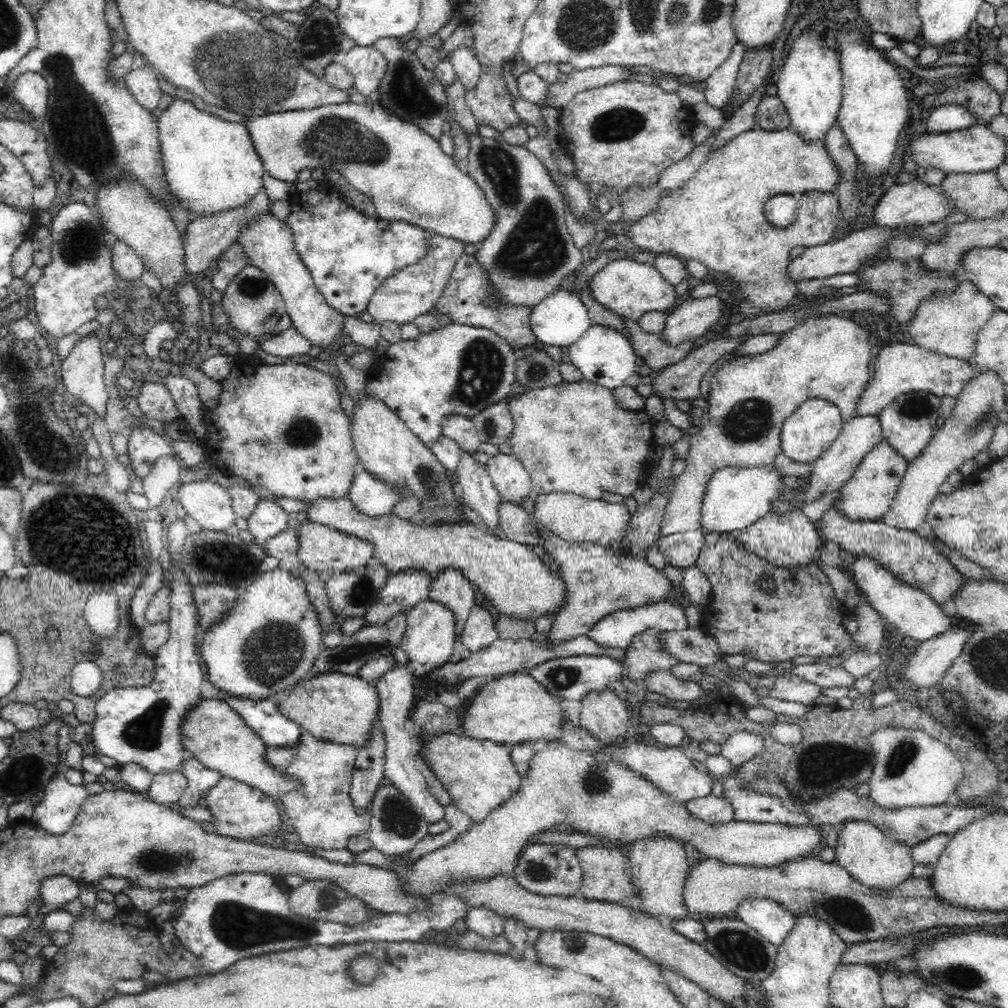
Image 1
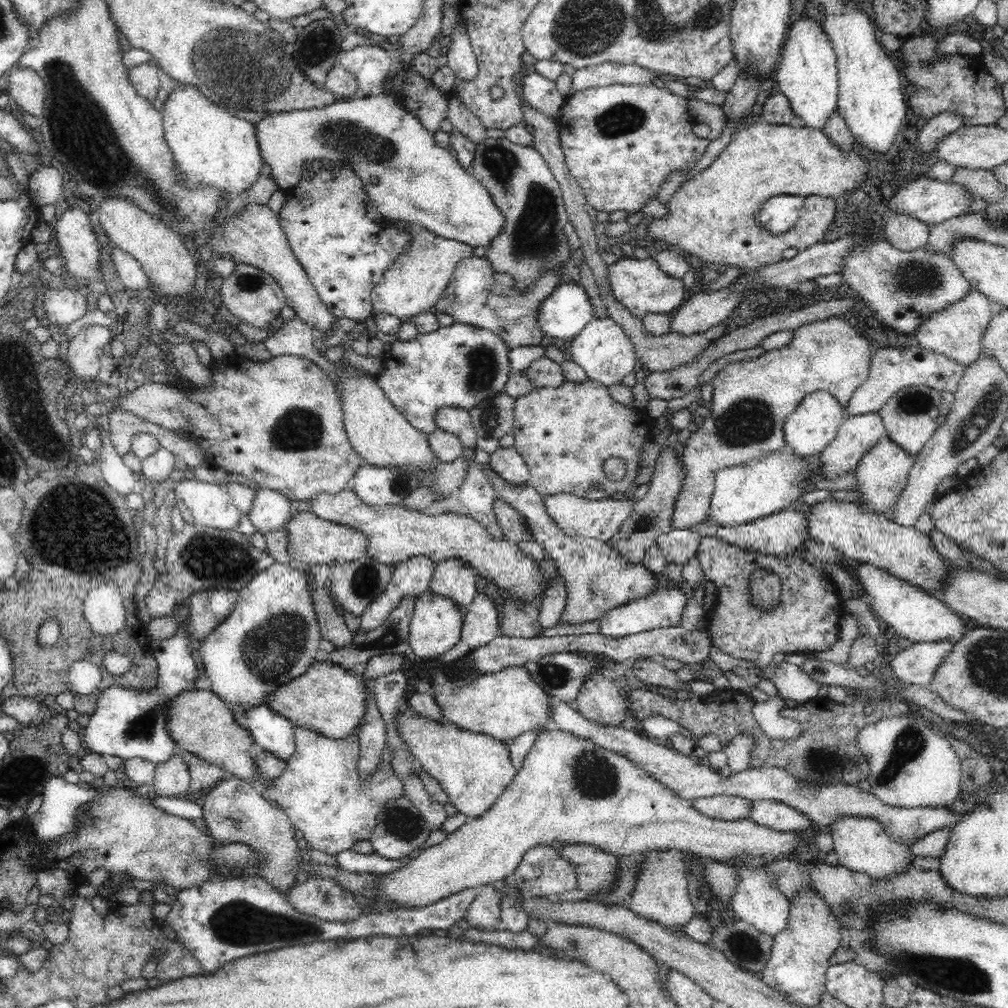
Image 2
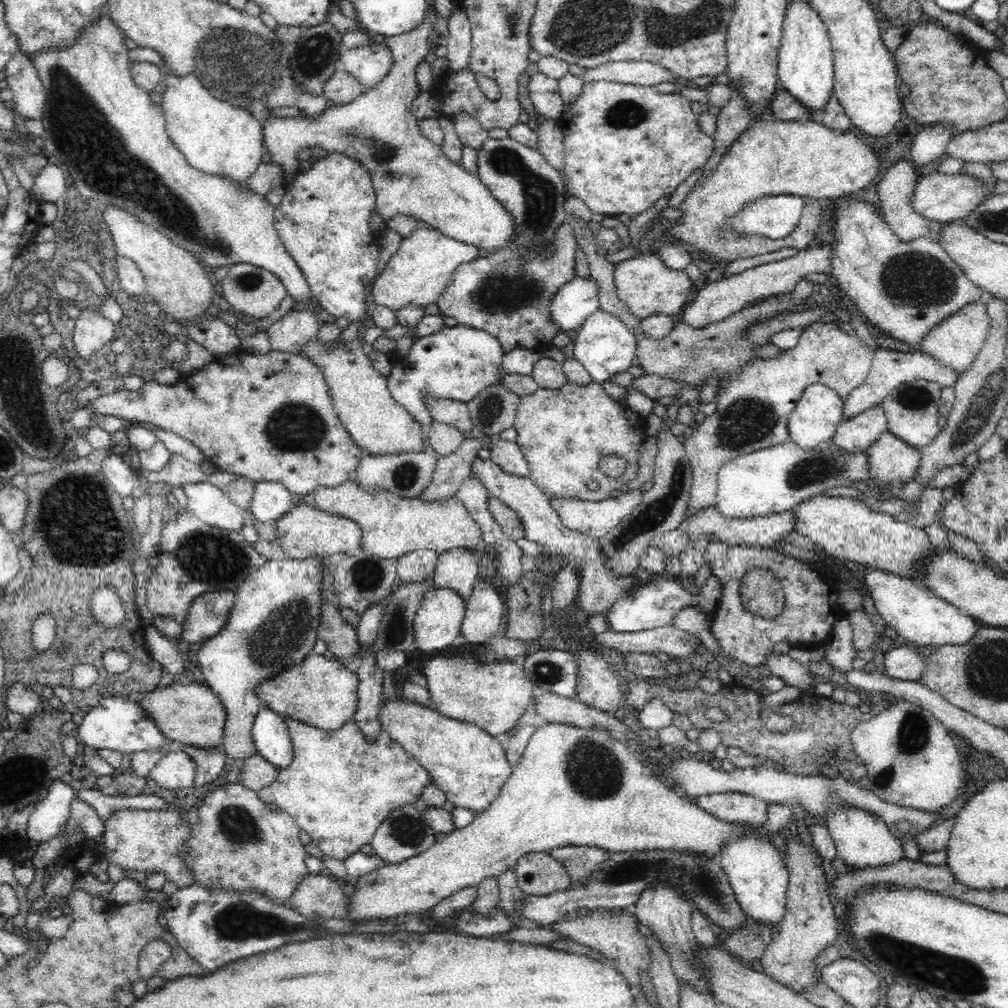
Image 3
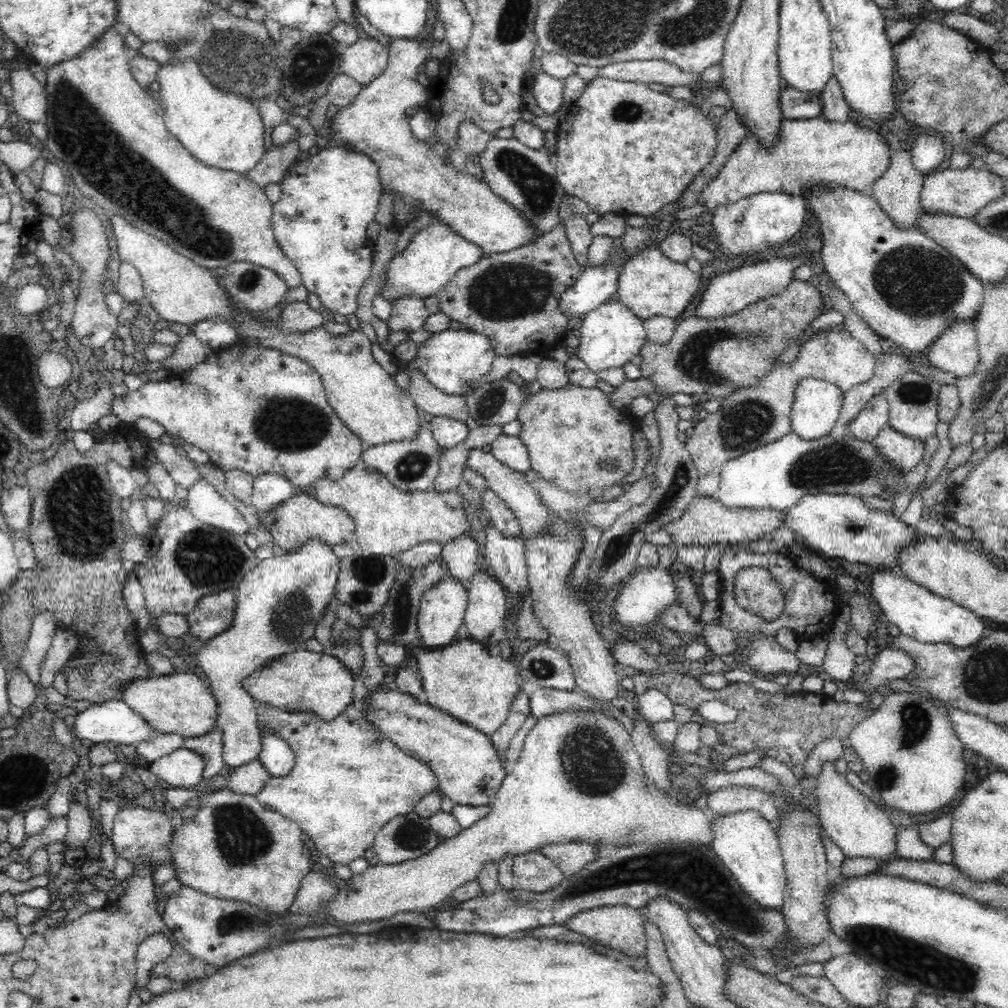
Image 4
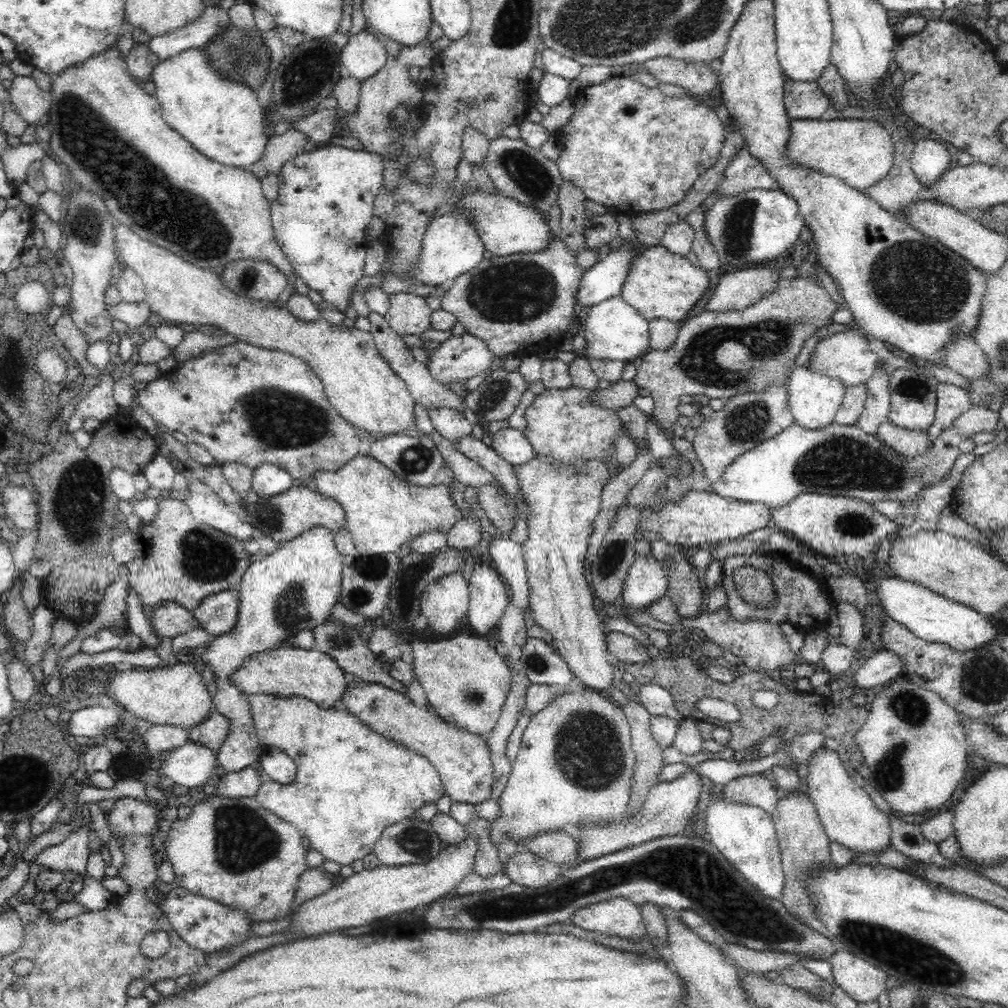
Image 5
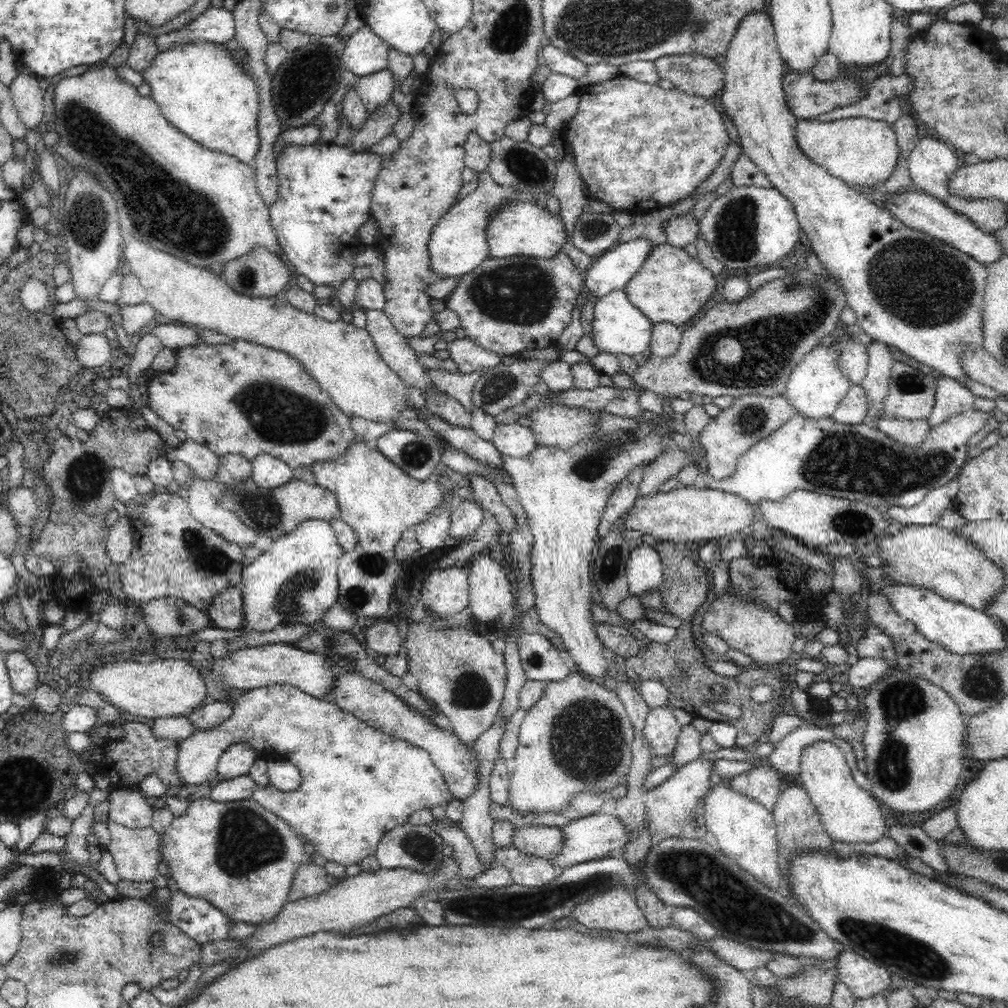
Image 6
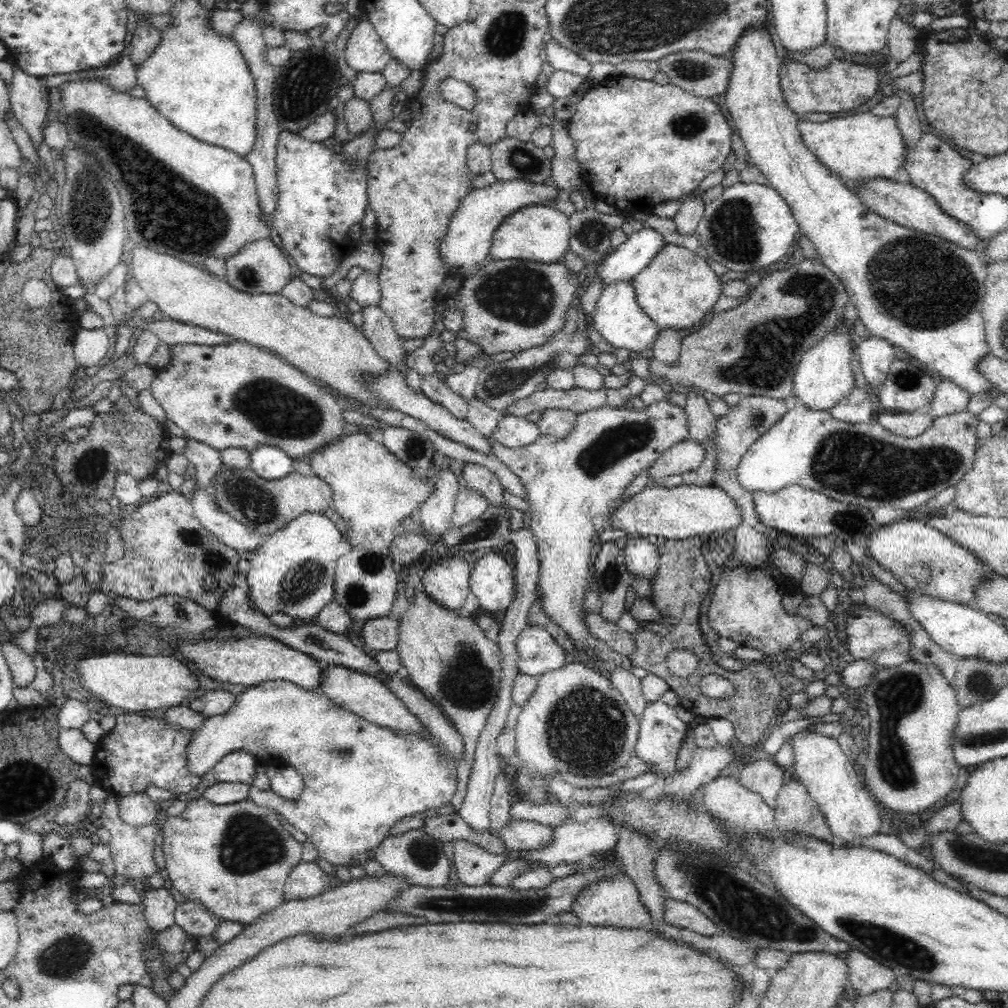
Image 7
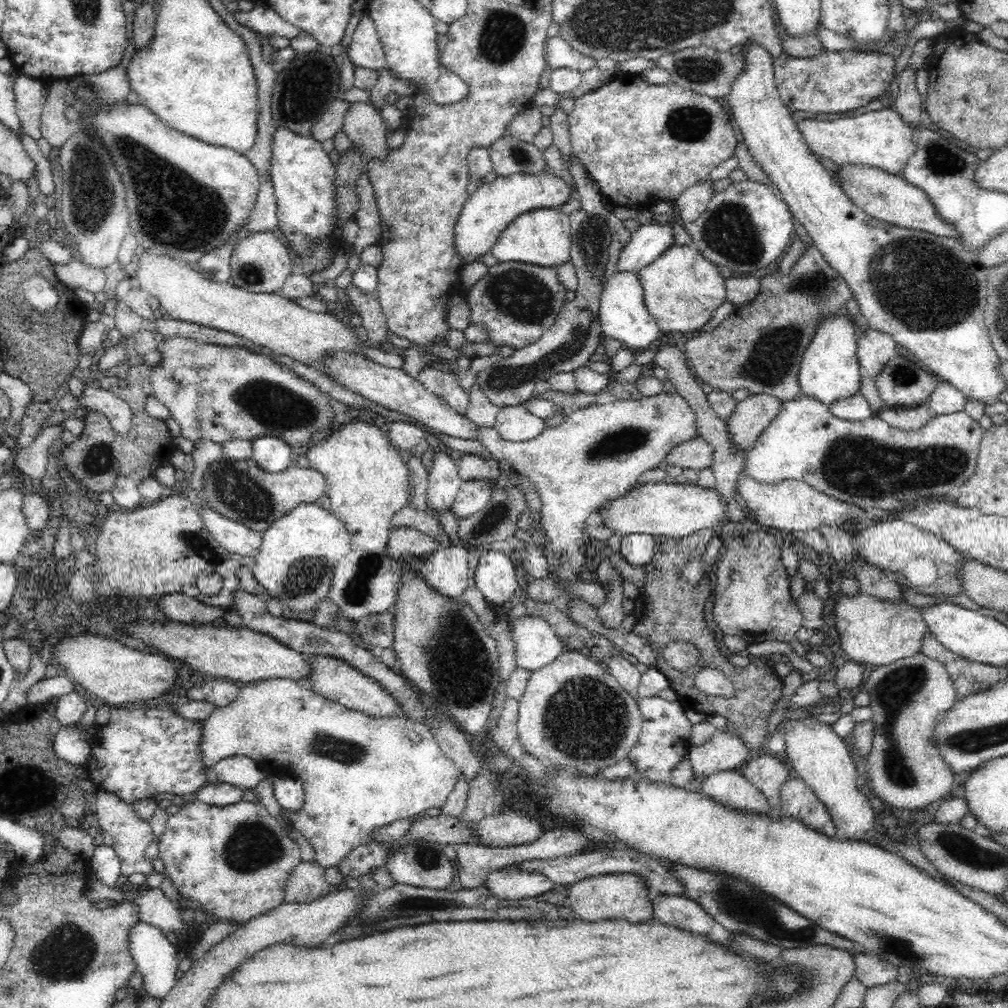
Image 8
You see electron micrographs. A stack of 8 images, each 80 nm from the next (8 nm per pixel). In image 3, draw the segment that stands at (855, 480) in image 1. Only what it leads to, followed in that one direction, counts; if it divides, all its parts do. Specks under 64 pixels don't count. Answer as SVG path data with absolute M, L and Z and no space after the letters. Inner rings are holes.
M886 431L868 447L868 485L880 490L879 495L888 491L888 499L894 495L894 489L913 479L920 462L920 451L904 443L894 434Z

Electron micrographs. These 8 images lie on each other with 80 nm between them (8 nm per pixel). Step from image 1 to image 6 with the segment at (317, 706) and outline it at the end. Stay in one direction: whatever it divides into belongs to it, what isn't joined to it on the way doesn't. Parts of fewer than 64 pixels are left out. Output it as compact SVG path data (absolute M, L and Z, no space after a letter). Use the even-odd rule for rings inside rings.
M268 644L259 648L238 650L232 656L224 658L221 663L216 660L215 665L224 674L223 678L230 688L244 692L272 685L290 685L314 699L329 700L337 679L332 673L334 664L330 658L318 651L304 651L287 644Z

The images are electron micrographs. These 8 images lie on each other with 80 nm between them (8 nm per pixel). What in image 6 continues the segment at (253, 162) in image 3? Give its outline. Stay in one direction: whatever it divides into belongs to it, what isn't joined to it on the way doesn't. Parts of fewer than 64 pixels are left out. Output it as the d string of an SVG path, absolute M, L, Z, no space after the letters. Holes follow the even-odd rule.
M202 42L174 48L172 52L159 52L143 78L152 89L150 98L172 126L214 153L253 164L260 148L259 92L253 78L235 64L225 48Z

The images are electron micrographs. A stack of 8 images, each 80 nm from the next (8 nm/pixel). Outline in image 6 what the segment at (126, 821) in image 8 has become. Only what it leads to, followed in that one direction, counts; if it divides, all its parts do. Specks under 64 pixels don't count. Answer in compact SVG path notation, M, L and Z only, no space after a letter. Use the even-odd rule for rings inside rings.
M106 820L111 842L107 846L116 864L119 877L133 882L153 881L161 862L161 846L157 832L148 827L129 829Z

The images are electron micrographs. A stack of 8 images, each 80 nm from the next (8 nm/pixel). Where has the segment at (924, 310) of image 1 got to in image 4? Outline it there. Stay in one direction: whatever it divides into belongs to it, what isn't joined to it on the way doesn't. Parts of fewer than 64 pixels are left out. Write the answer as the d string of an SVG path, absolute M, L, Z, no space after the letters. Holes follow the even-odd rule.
M976 318L954 321L930 346L926 346L928 361L940 370L951 372L957 379L974 374L979 354L975 322Z

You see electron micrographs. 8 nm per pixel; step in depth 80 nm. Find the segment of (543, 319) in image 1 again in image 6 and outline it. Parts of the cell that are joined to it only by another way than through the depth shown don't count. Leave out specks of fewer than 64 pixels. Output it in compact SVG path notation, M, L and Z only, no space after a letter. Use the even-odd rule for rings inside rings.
M634 239L619 243L602 253L586 272L583 284L595 300L610 291L624 291L630 277L646 260L650 248L648 239Z

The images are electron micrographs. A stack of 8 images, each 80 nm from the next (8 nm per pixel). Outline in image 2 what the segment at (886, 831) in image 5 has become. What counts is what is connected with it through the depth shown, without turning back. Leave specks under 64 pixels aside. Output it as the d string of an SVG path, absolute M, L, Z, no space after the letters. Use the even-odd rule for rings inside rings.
M844 817L830 825L834 850L838 855L838 864L855 873L862 873L874 881L881 881L901 875L912 865L913 856L909 845L890 841L880 823L874 819Z

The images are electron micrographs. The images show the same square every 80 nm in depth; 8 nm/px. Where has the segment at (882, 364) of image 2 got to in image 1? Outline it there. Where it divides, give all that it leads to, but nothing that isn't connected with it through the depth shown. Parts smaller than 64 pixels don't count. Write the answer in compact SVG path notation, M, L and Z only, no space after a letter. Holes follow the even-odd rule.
M892 344L886 346L876 358L874 378L866 385L857 404L857 416L877 416L887 404L901 394L922 391L943 396L959 397L963 388L974 378L974 368L965 360L944 356L920 346Z

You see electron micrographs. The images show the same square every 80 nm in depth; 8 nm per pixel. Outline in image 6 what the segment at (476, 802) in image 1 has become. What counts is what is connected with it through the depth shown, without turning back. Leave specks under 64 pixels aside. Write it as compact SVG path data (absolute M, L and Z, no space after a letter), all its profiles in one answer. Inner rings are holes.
M360 673L344 674L335 680L331 699L343 711L352 713L362 722L378 729L382 734L404 740L414 747L421 748L430 755L434 766L442 773L452 798L462 801L478 792L479 766L477 752L472 744L464 744L448 727L438 721L424 716L417 709L406 704L400 696L386 690L380 683L364 677Z

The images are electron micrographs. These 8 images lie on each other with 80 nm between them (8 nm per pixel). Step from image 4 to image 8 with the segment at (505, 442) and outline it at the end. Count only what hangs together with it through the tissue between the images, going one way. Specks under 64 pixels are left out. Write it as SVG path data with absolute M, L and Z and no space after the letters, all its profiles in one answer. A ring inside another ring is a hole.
M522 405L501 408L494 428L504 441L513 443L532 440L545 429L544 421L531 415Z

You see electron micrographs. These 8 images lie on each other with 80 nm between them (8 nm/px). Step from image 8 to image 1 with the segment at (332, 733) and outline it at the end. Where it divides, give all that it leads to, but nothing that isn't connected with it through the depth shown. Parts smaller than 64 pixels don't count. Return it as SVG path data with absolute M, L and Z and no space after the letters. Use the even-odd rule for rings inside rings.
M302 730L297 744L297 753L293 763L285 774L302 785L301 792L290 792L279 798L284 804L286 814L294 826L299 842L314 848L346 849L350 836L368 833L370 812L358 815L350 803L349 787L352 782L352 770L356 758L354 745L340 745L320 741L308 731ZM181 770L158 773L153 776L150 787L147 789L147 797L149 800L171 808L174 803L179 802L186 788L186 777Z

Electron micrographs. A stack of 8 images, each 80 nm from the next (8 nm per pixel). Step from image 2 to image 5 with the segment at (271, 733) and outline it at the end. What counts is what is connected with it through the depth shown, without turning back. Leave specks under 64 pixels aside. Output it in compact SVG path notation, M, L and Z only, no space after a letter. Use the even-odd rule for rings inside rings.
M266 746L266 752L260 754L258 762L262 766L262 774L266 778L280 782L280 784L290 784L296 778L294 759L277 746Z

